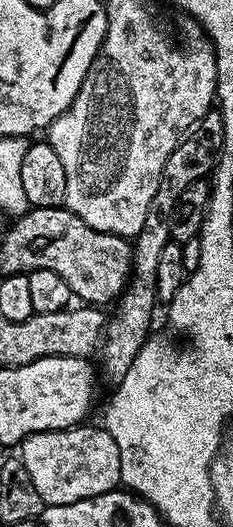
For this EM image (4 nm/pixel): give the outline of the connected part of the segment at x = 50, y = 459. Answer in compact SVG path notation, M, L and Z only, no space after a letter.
M81 423L74 429L48 429L45 433L35 433L18 446L18 456L23 461L26 471L30 471L30 480L38 495L42 495L45 506L78 503L82 499L97 497L103 493L113 492L121 484L120 456L118 443L109 435L107 429Z

